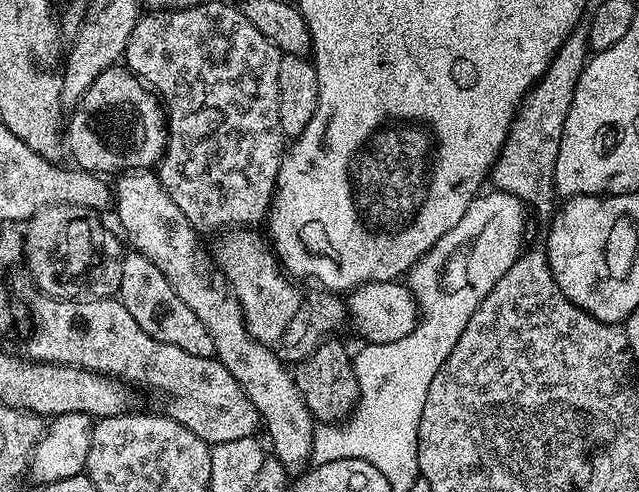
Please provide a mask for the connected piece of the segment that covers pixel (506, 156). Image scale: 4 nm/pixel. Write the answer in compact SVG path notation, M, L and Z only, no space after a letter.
M580 26L574 28L565 38L565 42L557 50L557 54L551 59L551 65L545 70L545 74L539 83L527 93L519 111L515 114L510 128L507 129L506 142L503 143L499 156L495 159L489 173L490 183L495 183L494 187L500 192L507 192L515 195L524 205L530 208L540 221L550 221L557 211L557 193L555 191L555 167L557 166L557 150L561 142L561 134L565 126L565 118L571 109L573 94L577 90L577 82L581 78L583 68L589 59L589 45L587 42L587 28Z

